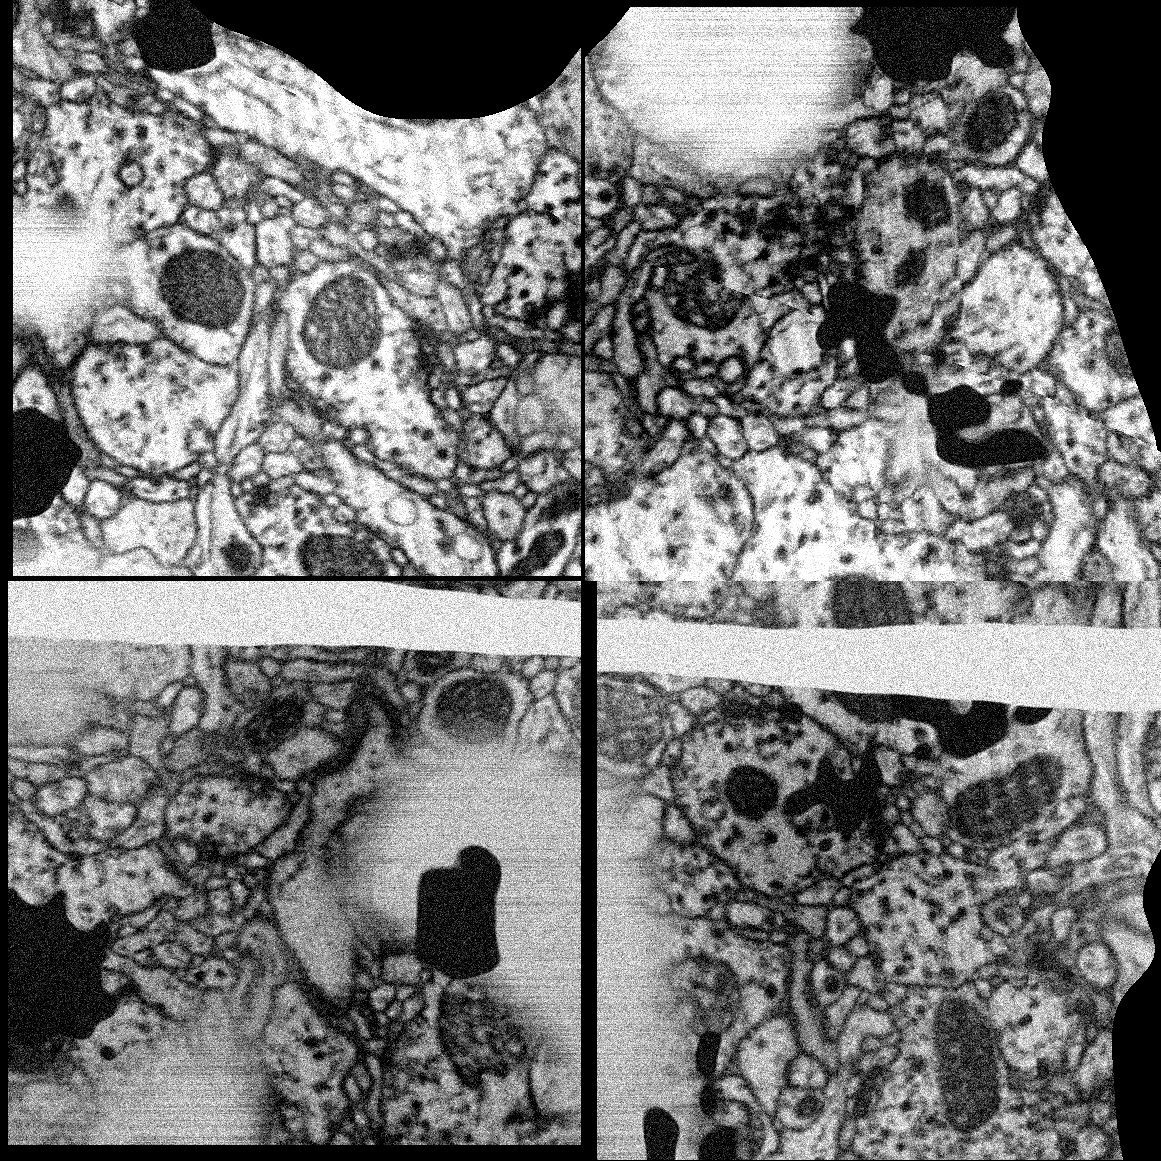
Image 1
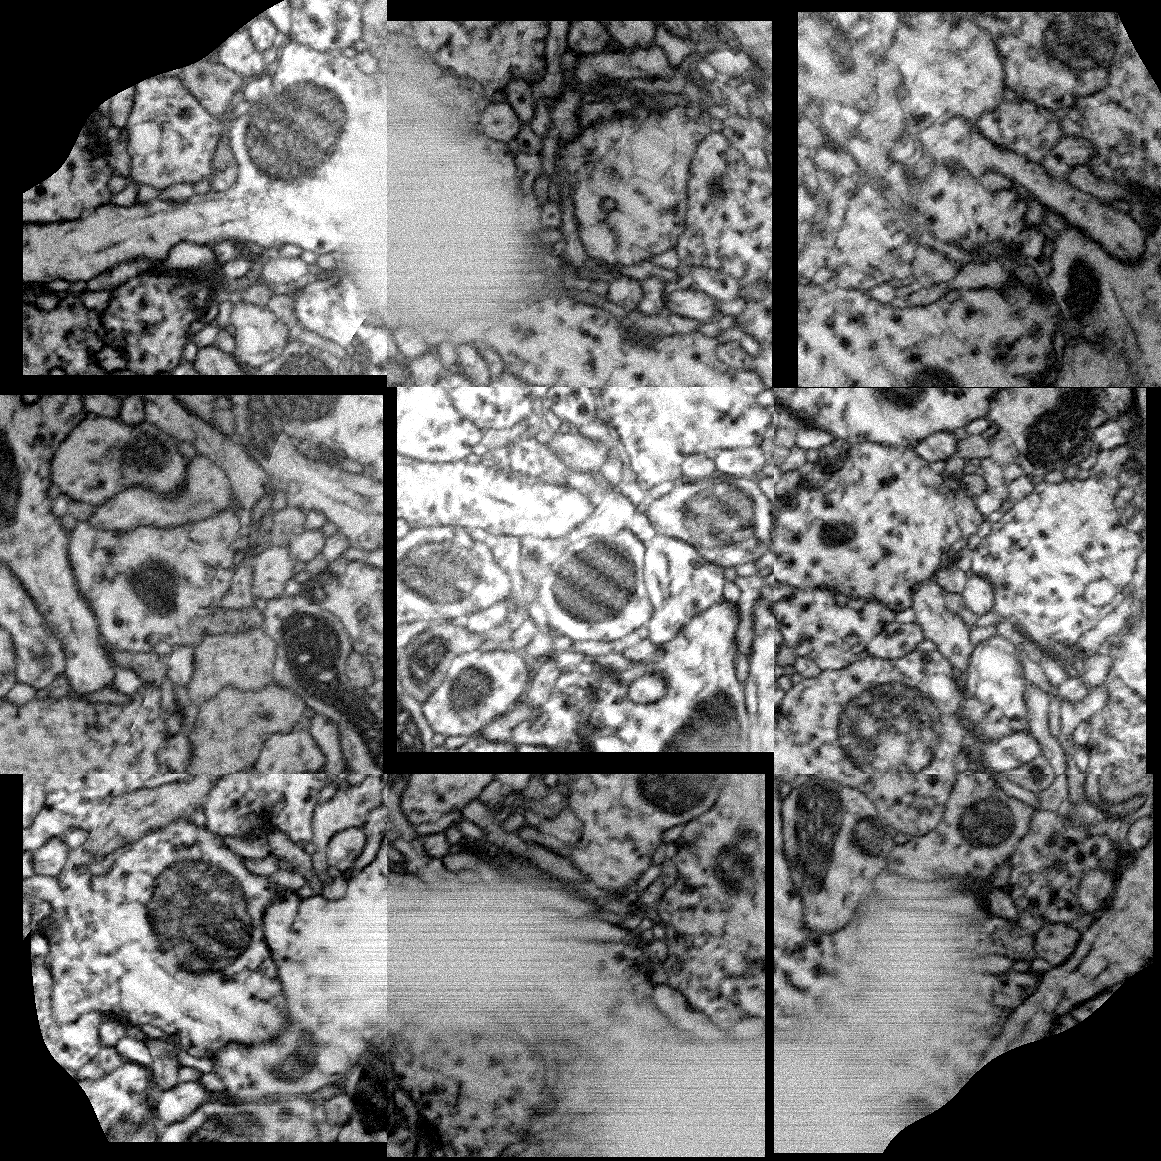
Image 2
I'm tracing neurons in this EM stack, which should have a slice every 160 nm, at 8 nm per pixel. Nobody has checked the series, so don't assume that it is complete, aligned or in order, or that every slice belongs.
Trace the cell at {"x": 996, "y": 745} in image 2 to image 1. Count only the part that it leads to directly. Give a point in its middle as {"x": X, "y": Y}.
{"x": 805, "y": 1071}

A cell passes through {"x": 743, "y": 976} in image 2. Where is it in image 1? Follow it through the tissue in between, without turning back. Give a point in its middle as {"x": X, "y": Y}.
{"x": 458, "y": 1128}

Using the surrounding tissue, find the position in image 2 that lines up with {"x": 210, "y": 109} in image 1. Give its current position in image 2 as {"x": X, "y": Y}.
{"x": 90, "y": 277}

